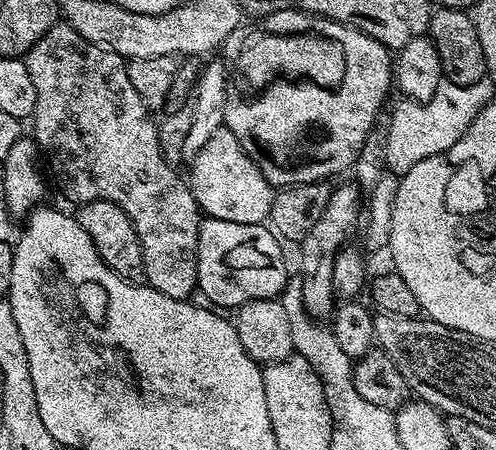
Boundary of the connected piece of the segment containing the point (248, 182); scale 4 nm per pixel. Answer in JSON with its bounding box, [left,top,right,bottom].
[190,125,274,226]

